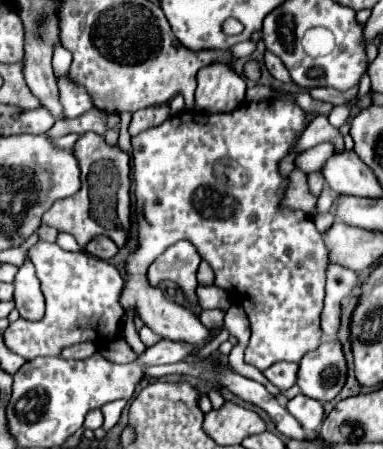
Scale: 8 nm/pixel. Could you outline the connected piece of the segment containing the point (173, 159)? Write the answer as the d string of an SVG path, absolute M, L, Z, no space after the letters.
M263 100L263 102L245 102L239 108L235 108L235 112L229 114L207 114L207 112L183 112L177 116L171 116L169 120L165 120L161 126L149 128L141 134L137 134L135 138L131 138L131 146L133 146L133 198L135 198L135 220L139 224L137 228L137 246L129 252L129 256L125 258L125 288L123 288L123 296L119 300L119 304L123 304L123 312L133 312L135 316L139 316L147 326L153 328L153 332L157 332L163 338L169 340L183 340L183 342L191 342L197 344L197 348L203 348L209 342L209 332L207 328L197 320L197 314L191 308L185 308L177 302L173 302L171 298L167 298L167 294L159 288L159 286L151 286L147 280L147 268L151 266L151 262L163 254L171 244L175 244L177 240L189 240L199 256L209 262L209 266L215 272L215 282L217 286L221 286L223 290L227 290L235 302L245 308L249 324L251 324L251 338L249 344L245 348L245 362L259 368L261 372L265 368L269 368L275 362L299 362L307 352L315 350L321 344L321 326L319 326L319 312L321 312L321 304L323 304L323 292L325 292L325 270L329 266L327 260L327 248L323 242L323 236L317 232L313 220L305 214L305 212L291 212L287 208L279 208L279 202L283 198L283 192L287 188L287 180L283 180L279 176L277 164L279 160L287 154L291 140L295 138L295 134L299 134L303 130L303 110L297 104L291 102L281 102L281 100Z

